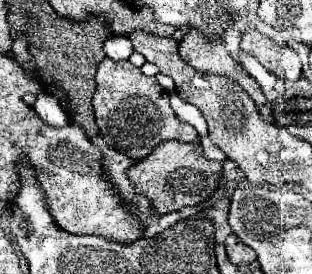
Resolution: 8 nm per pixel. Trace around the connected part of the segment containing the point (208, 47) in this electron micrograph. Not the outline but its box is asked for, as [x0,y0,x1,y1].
[178,30,266,106]

